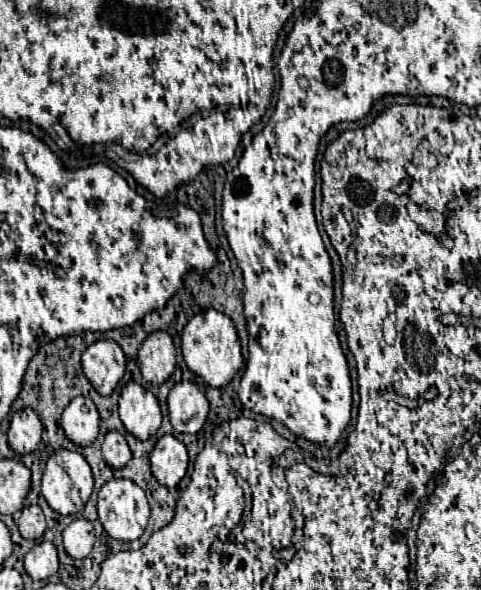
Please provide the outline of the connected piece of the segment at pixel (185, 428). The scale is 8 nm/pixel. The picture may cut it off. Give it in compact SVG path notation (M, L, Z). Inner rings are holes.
M179 382L169 392L169 422L181 434L197 434L209 414L205 394L193 382Z

